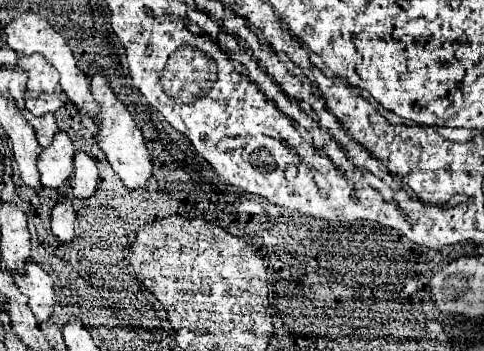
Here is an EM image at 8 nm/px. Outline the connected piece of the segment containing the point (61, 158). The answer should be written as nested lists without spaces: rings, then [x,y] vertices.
[[[55,132],[51,146],[43,148],[37,158],[41,184],[47,188],[59,188],[63,180],[73,172],[73,142],[65,132]]]

